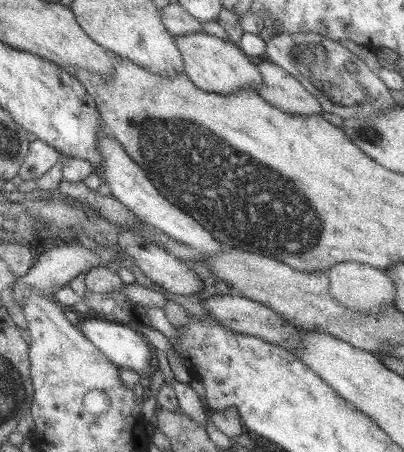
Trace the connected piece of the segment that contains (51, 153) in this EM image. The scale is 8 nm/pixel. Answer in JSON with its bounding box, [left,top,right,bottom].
[18,139,62,181]

